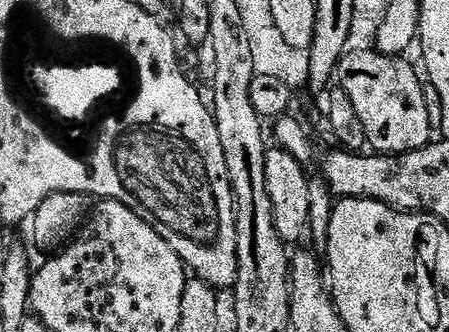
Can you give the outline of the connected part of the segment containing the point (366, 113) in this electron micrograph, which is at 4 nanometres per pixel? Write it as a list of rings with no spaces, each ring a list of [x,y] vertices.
[[[368,48],[355,53],[347,52],[338,62],[337,84],[348,95],[348,99],[352,99],[352,107],[356,107],[356,115],[360,115],[360,123],[364,123],[369,148],[378,155],[416,151],[429,145],[432,140],[428,103],[424,99],[423,78],[419,70],[417,73],[408,62],[402,60],[406,59],[401,56],[390,57],[386,53]]]

